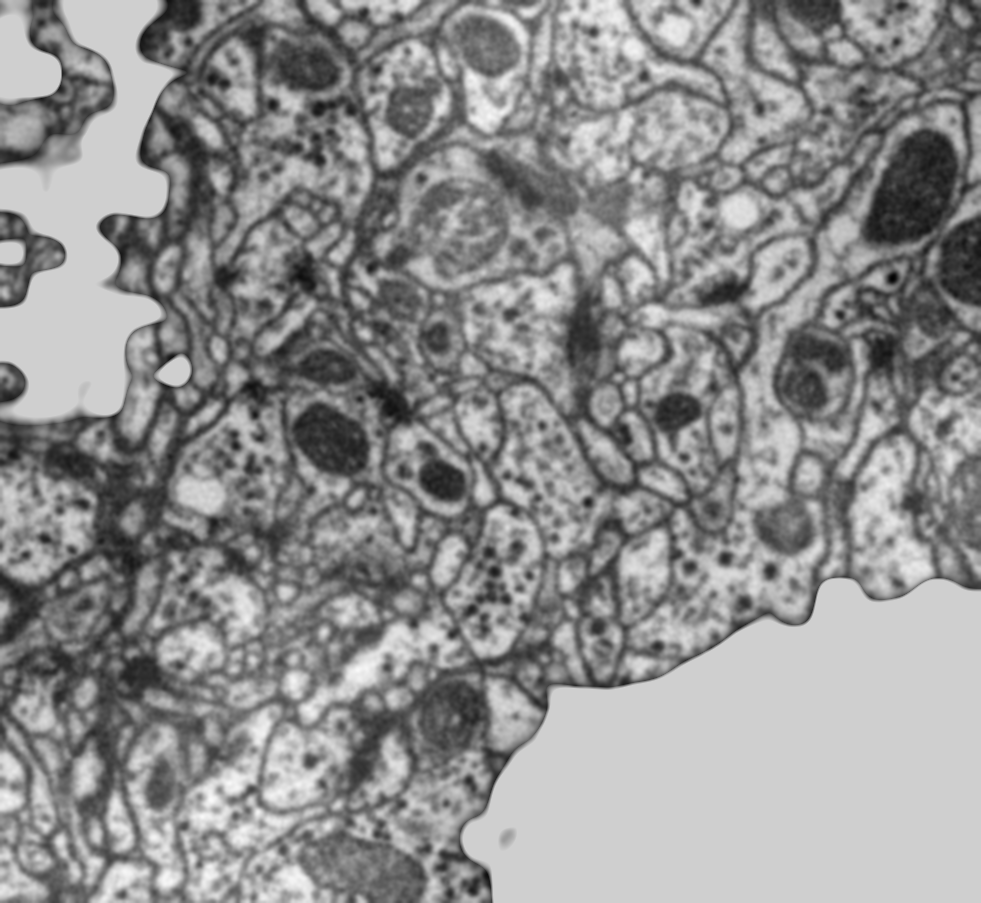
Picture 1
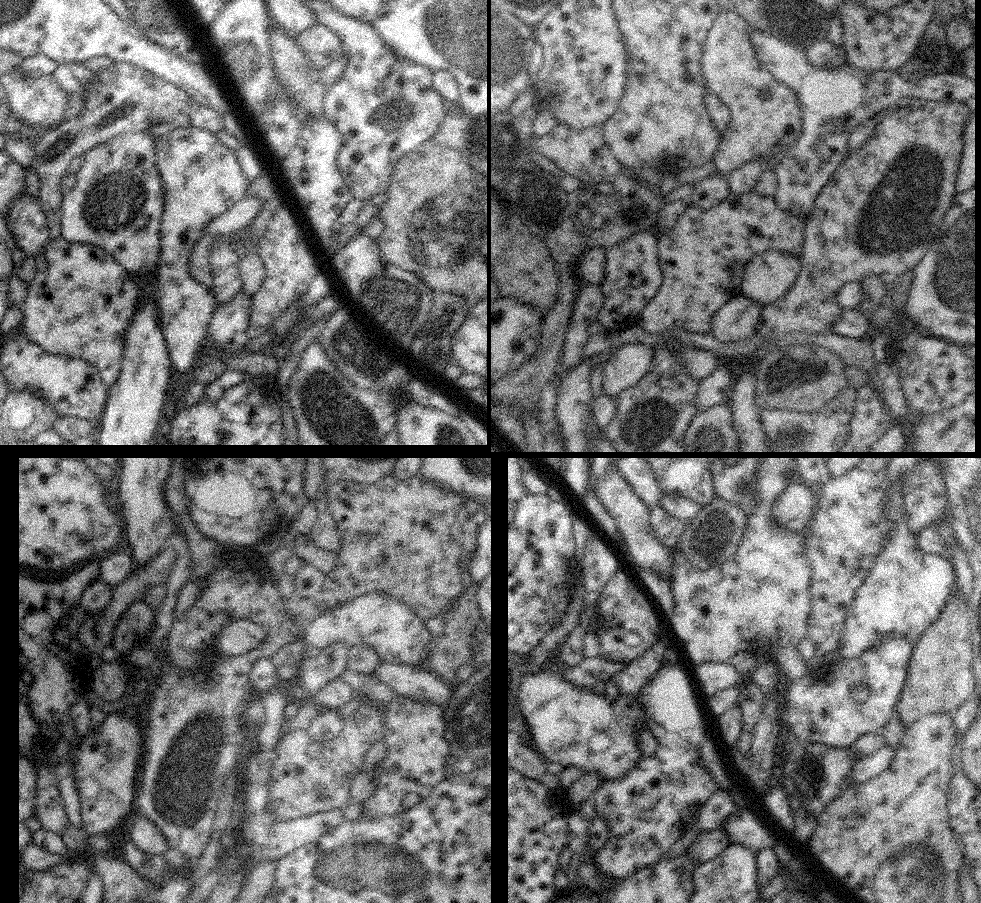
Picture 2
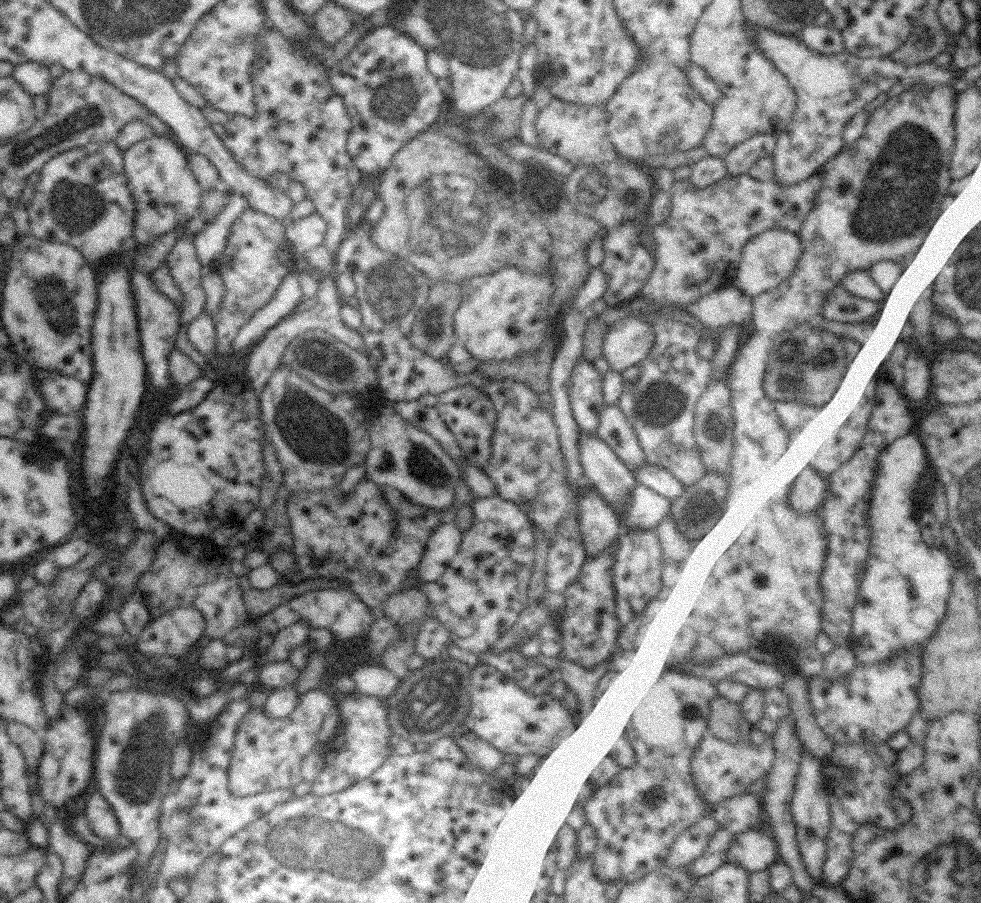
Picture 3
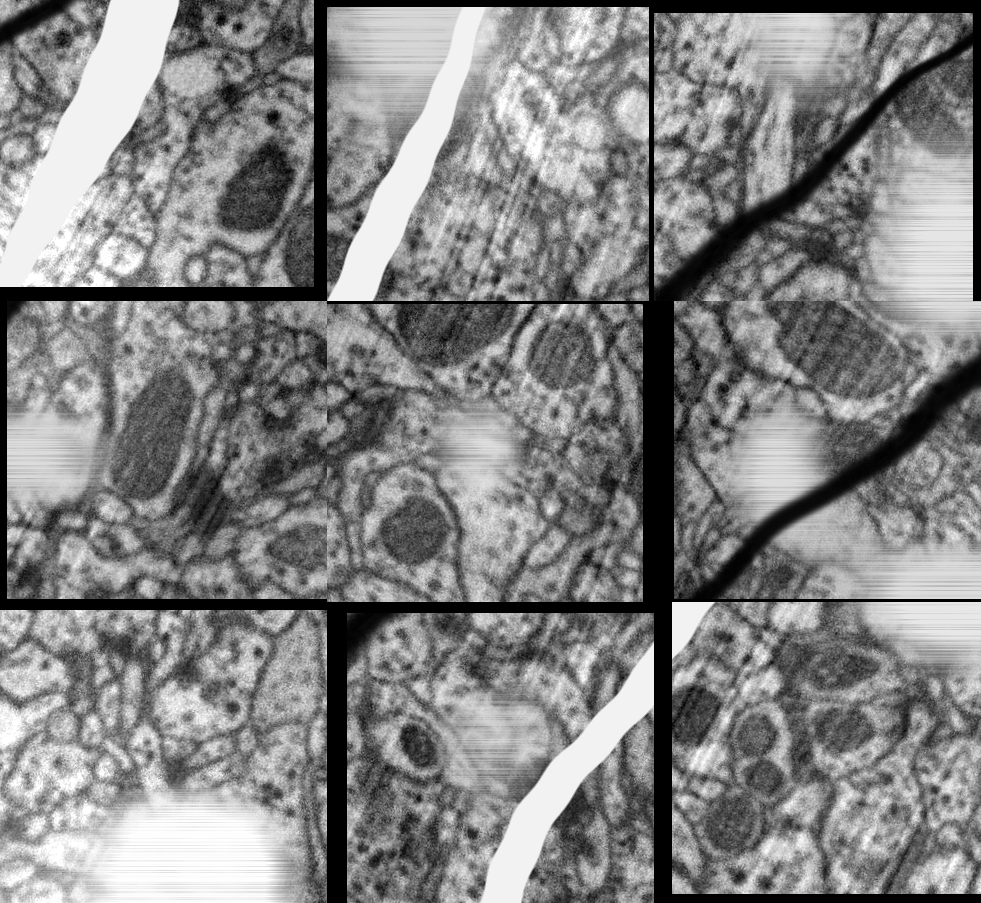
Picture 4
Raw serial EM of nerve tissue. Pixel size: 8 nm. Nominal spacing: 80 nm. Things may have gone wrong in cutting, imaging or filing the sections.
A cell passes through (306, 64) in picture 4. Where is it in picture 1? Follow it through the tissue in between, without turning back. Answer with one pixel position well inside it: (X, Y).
(847, 104)

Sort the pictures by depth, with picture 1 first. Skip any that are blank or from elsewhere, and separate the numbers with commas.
1, 3, 2, 4

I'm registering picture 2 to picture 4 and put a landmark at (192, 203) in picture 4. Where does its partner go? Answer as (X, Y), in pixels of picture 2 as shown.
(837, 222)

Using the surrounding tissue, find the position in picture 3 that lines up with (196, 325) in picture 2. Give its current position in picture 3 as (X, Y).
(169, 330)

